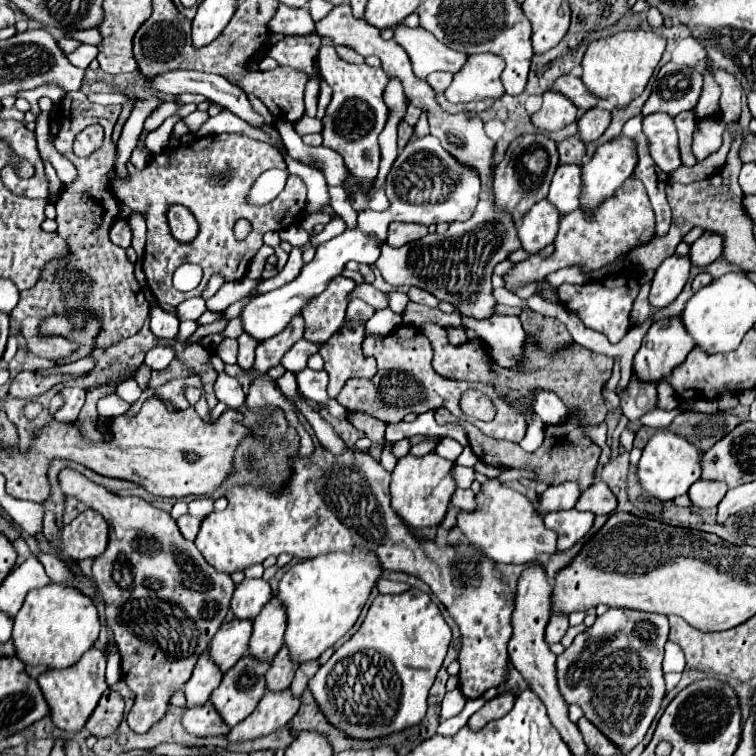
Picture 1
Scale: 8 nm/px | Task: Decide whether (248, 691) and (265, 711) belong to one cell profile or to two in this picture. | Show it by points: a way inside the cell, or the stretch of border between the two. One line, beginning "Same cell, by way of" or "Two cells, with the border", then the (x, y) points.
Two cells, with the border (231, 728), (241, 723), (243, 719), (246, 719), (253, 713), (255, 707), (257, 707), (259, 701), (261, 701), (263, 695), (268, 690)

